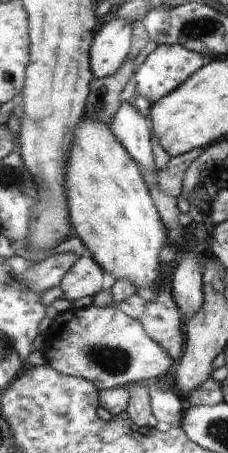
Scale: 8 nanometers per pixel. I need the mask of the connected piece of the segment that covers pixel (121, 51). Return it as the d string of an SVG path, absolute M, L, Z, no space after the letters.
M126 16L109 23L100 23L89 53L94 78L113 77L128 59L132 37L132 23Z

